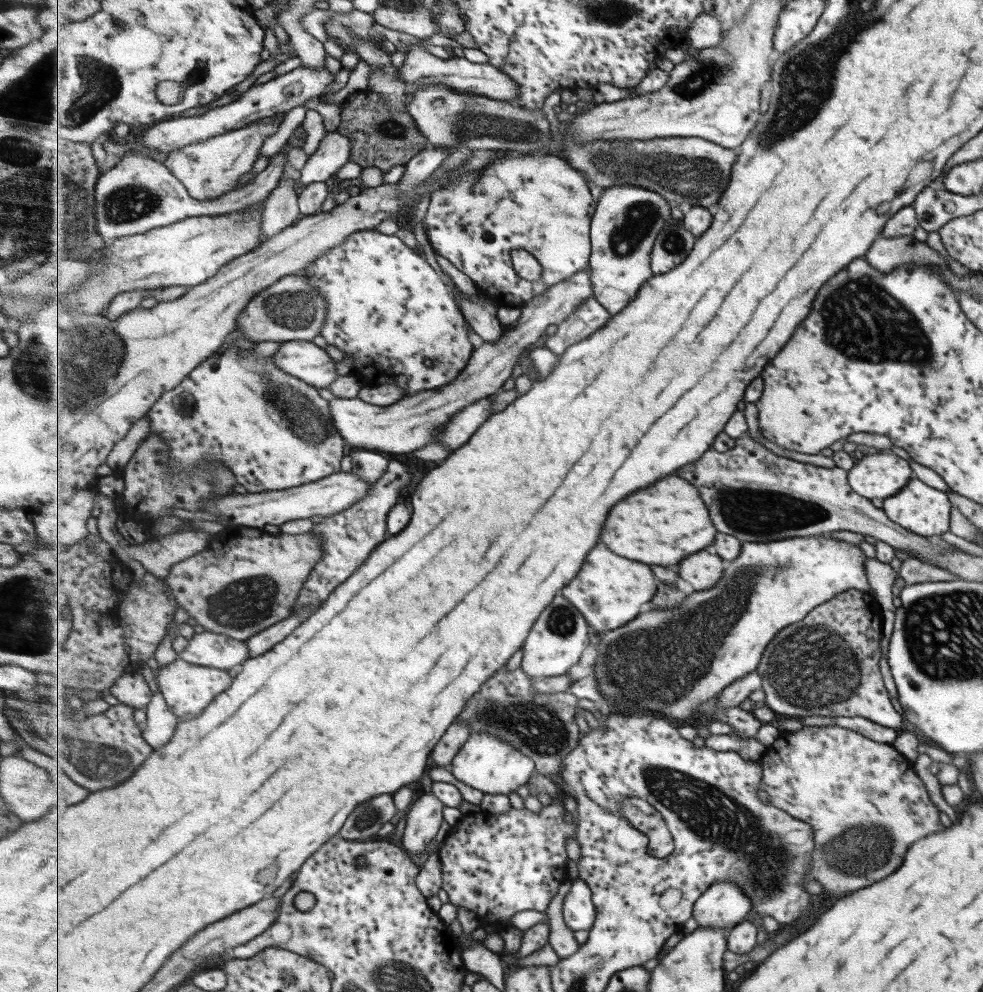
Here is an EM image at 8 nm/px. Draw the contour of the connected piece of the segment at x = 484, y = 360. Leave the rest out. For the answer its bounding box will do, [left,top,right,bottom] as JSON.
[330,267,595,455]

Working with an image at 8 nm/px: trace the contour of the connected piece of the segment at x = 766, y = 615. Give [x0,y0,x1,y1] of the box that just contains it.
[594,534,870,722]

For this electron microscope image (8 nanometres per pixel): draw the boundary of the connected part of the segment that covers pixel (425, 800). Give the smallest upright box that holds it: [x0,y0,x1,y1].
[400,792,445,854]

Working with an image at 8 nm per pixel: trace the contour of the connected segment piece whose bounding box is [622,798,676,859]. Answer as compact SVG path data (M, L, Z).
M625 798L622 806L623 814L650 839L649 853L658 859L669 858L676 846L661 812L643 798Z

